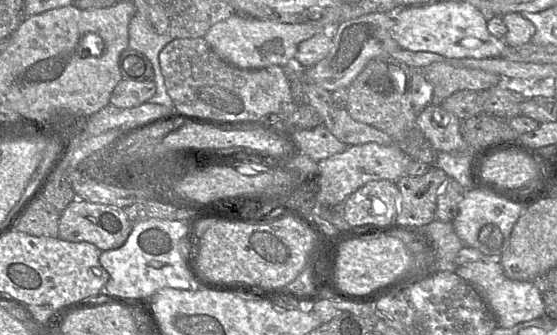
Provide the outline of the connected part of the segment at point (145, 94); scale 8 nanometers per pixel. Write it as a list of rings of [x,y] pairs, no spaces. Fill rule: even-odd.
[[[121,80],[113,90],[109,104],[117,108],[138,107],[147,103],[155,92],[154,81]]]

